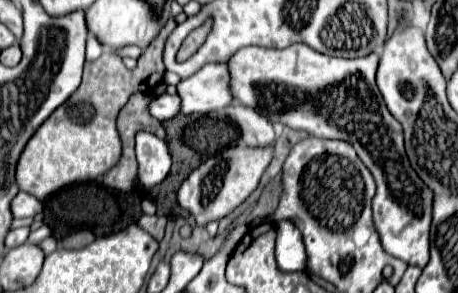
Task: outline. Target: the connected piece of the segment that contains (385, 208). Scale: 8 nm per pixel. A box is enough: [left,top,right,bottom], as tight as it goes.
[227,43,431,269]

